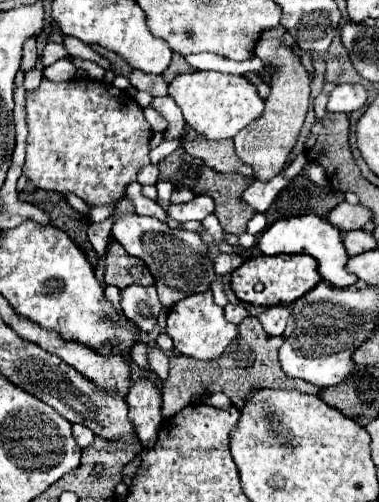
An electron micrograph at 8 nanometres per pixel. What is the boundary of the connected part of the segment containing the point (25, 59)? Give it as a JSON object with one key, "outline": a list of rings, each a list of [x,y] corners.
{"outline":[[[30,38],[26,44],[24,44],[24,52],[22,52],[22,72],[30,72],[34,66],[36,66],[36,60],[38,60],[38,52],[36,52],[36,40]]]}

